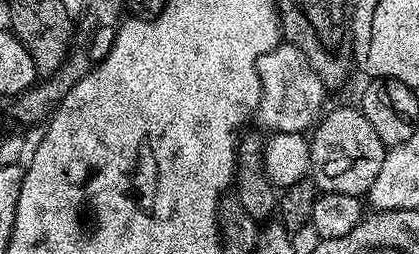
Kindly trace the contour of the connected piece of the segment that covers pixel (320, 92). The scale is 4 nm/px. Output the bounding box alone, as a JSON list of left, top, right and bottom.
[255,41,327,134]

